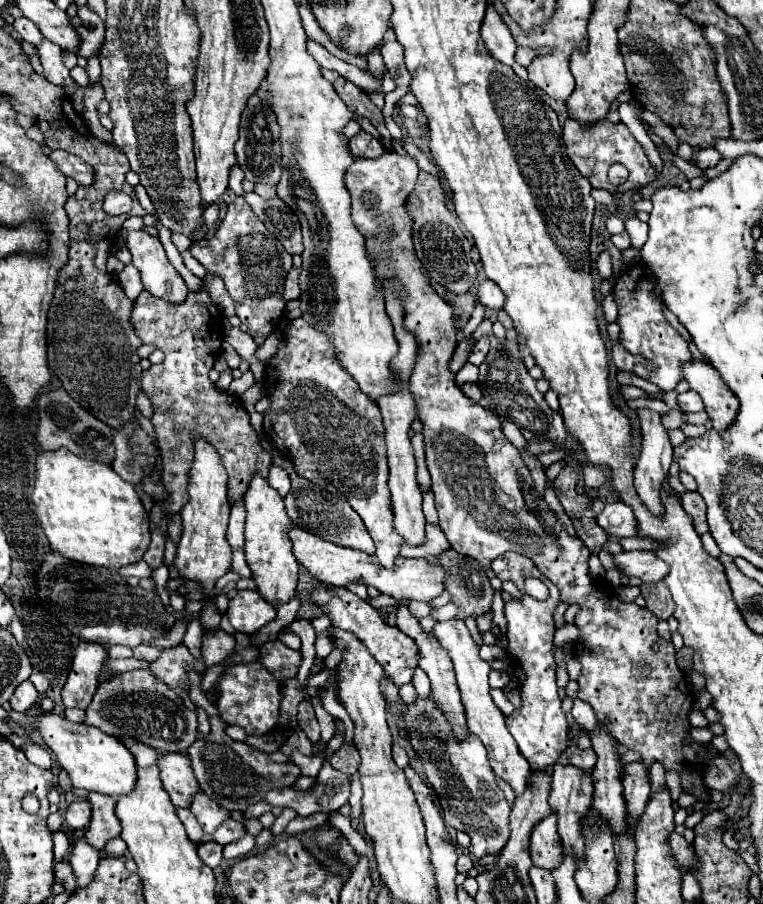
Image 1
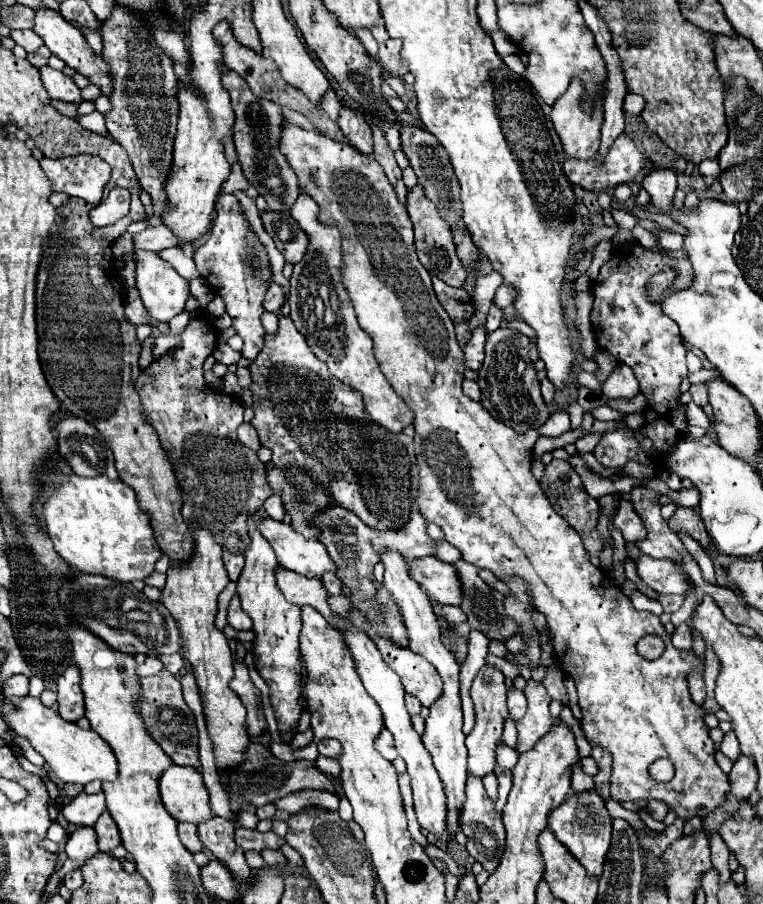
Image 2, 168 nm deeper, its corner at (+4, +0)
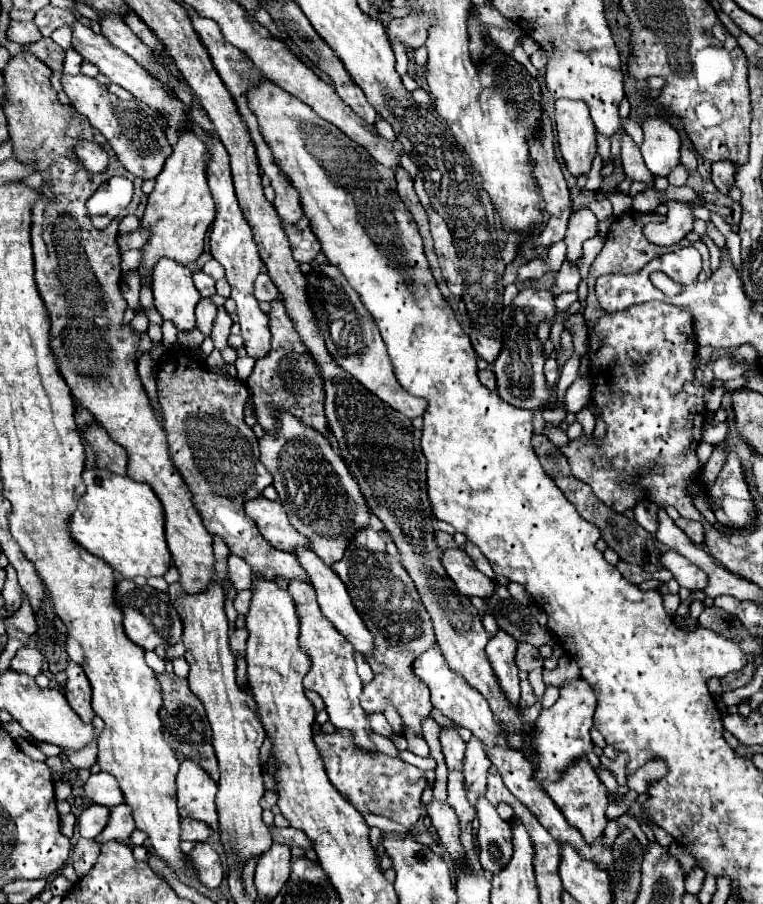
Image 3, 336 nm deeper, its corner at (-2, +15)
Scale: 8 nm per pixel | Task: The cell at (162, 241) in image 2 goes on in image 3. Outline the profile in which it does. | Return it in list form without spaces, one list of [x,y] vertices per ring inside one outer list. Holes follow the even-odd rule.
[[[138,229],[138,231],[134,231],[134,233],[126,233],[126,235],[120,235],[118,239],[116,239],[116,243],[118,243],[118,249],[120,249],[120,253],[124,253],[124,251],[128,251],[128,249],[142,249],[144,247],[144,243],[148,241],[148,231],[146,229]]]

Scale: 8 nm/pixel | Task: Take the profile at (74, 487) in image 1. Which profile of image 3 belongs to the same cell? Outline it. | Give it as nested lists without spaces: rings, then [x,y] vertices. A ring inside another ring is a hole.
[[[86,469],[84,471],[84,485],[86,495],[78,501],[78,509],[70,519],[70,531],[72,537],[90,553],[104,559],[120,577],[134,579],[138,575],[142,577],[162,577],[170,569],[170,549],[166,547],[164,537],[164,509],[158,501],[158,497],[152,493],[152,489],[146,483],[138,483],[126,475],[114,475],[108,469]]]

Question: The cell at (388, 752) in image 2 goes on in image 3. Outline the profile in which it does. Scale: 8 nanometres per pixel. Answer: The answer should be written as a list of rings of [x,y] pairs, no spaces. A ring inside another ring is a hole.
[[[368,713],[368,723],[382,737],[390,737],[392,735],[392,727],[388,725],[388,721],[386,721],[386,717],[382,713]]]

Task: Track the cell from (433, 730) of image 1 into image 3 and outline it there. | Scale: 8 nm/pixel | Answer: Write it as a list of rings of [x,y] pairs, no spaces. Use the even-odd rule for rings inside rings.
[[[486,797],[478,799],[478,819],[480,829],[476,843],[480,849],[480,865],[484,871],[496,875],[512,857],[512,829],[504,819],[500,819],[496,807],[492,807]]]

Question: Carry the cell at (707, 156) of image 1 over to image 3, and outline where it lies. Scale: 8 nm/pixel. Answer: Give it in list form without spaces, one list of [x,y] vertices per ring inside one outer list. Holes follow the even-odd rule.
[[[718,161],[712,163],[712,183],[716,185],[716,189],[724,195],[728,195],[730,187],[734,185],[734,165],[730,161]]]

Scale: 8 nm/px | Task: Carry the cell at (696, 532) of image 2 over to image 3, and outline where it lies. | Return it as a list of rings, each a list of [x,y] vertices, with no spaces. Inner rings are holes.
[[[678,519],[676,525],[688,535],[688,539],[694,543],[694,545],[702,545],[704,543],[704,527],[698,523],[698,521],[688,521],[688,519]]]

